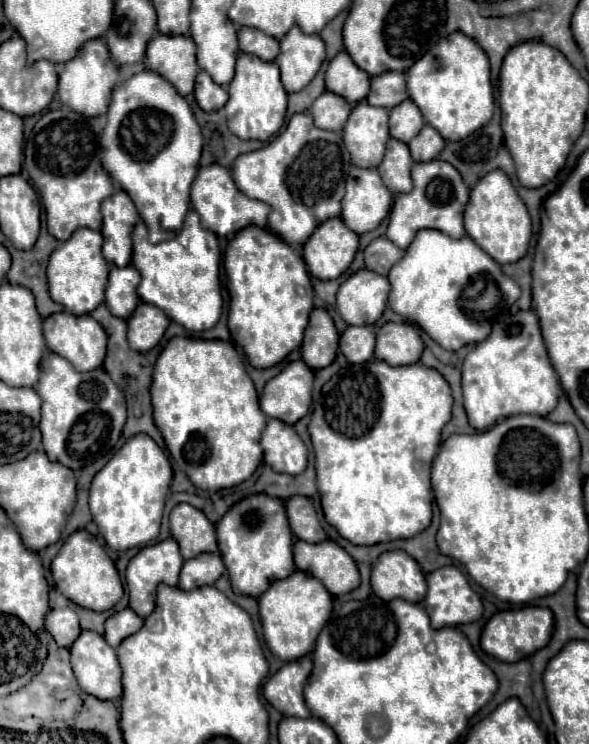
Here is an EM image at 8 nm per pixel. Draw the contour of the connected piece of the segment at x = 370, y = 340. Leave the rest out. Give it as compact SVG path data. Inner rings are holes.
M348 326L340 336L340 352L352 364L362 364L374 356L374 328Z

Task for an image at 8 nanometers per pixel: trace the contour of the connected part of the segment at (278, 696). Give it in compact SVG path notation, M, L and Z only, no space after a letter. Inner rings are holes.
M308 656L286 662L264 684L262 694L264 694L266 702L270 702L284 716L308 718L310 710L304 702L302 688L306 684L306 678L308 678L310 670L312 670L312 660Z

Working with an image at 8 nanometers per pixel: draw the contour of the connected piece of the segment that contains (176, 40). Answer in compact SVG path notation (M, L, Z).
M156 34L146 48L146 64L152 72L162 74L182 96L194 90L198 64L196 46L190 36Z

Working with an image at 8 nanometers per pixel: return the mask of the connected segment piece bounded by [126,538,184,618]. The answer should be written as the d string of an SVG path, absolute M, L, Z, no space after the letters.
M166 538L158 544L152 544L152 546L146 546L142 548L130 562L128 562L128 568L126 568L126 584L128 584L128 590L130 590L130 608L146 618L152 610L154 610L154 600L156 600L156 586L160 582L168 584L168 586L176 586L178 582L178 574L180 574L180 568L182 568L182 562L184 558L180 556L180 550L178 550L178 544L172 540L172 538Z

